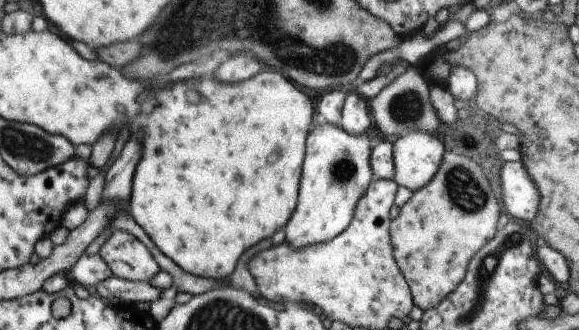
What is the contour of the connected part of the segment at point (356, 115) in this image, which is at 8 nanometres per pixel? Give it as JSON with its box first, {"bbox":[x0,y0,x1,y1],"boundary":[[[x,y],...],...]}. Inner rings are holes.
{"bbox":[338,93,371,135],"boundary":[[[347,93],[344,97],[338,126],[349,135],[361,135],[371,125],[369,100],[359,94]]]}

